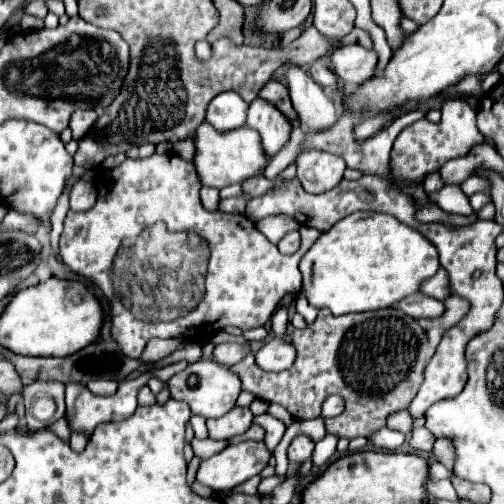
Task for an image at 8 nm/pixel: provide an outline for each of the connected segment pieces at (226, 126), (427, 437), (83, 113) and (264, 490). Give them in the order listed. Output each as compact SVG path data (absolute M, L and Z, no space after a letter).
M221 92L207 106L207 122L221 132L241 128L247 116L247 102L237 92Z
M415 428L411 432L409 446L417 452L431 452L433 442L435 442L435 436L431 436L431 432L427 432L427 428Z
M75 110L69 120L69 128L73 130L73 138L79 140L79 136L83 136L87 132L87 128L91 128L91 124L95 124L95 120L97 120L95 110Z
M271 476L267 478L262 478L259 486L258 486L258 495L260 497L269 497L272 494L272 491L275 487L281 484L283 480L286 480L287 476Z

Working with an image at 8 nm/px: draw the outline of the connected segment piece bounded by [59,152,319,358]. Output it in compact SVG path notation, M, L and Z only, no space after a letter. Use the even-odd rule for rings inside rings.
M173 152L167 154L153 154L149 158L141 158L141 160L125 160L123 164L119 164L117 168L113 168L107 174L107 182L101 182L99 190L103 192L95 206L89 208L87 212L81 214L67 214L65 222L63 222L63 234L59 240L59 248L61 248L61 260L65 262L65 266L83 276L85 280L93 282L95 286L101 288L103 296L109 300L111 306L111 338L119 344L121 352L125 356L131 358L139 358L147 340L149 338L183 338L189 342L205 342L209 340L213 334L217 334L219 330L227 328L227 326L237 326L241 330L251 330L257 326L265 326L267 320L271 320L277 304L281 302L281 298L289 292L299 292L301 290L301 272L299 272L299 260L303 258L303 252L307 252L307 248L311 248L311 244L319 238L319 232L315 232L313 228L301 228L301 248L289 256L281 254L277 250L277 244L269 242L251 220L247 220L247 216L241 218L241 214L225 214L225 212L207 212L201 202L199 202L199 190L201 184L199 180L195 180L195 168L191 168L191 162L179 158ZM153 222L165 222L167 230L193 230L195 234L203 236L209 244L211 250L211 258L209 258L209 270L205 277L205 296L203 304L199 304L199 308L195 308L195 312L191 312L191 316L183 316L183 320L173 320L171 324L143 324L141 320L135 320L135 316L131 316L131 312L127 312L123 308L123 304L119 304L119 298L113 294L111 288L111 280L109 280L109 268L113 264L113 256L121 244L123 238L133 238L139 236L139 232Z

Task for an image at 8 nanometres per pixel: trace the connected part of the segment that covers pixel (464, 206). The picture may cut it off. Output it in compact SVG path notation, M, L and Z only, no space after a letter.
M445 184L439 192L429 196L439 208L443 208L445 212L453 212L453 214L463 214L463 216L471 216L473 208L469 204L469 198L461 192L459 186L455 184Z

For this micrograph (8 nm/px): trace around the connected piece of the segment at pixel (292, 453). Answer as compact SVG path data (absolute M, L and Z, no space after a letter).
M297 434L291 444L289 444L289 450L287 450L287 456L289 456L289 462L305 462L311 454L313 454L313 448L315 448L315 442L305 436L305 434Z

